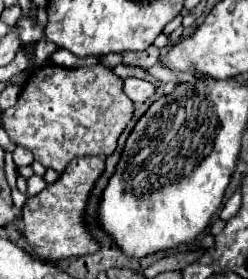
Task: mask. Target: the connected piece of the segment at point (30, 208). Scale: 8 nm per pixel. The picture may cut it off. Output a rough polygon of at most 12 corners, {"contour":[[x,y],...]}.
{"contour":[[76,157],[26,199],[24,241],[60,261],[98,249],[82,225],[100,157]]}

